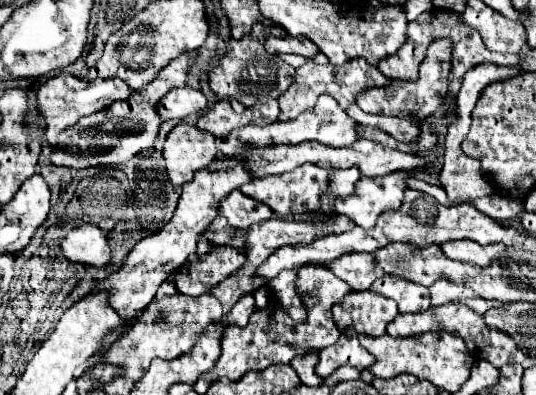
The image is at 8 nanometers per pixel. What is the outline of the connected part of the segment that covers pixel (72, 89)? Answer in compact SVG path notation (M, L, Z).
M61 72L47 82L39 86L39 110L47 118L47 142L51 146L57 146L57 138L61 132L71 128L79 118L89 116L93 112L99 112L107 106L111 106L117 100L127 100L133 96L133 88L127 86L121 78L107 78L107 80L81 80L77 76L71 76L67 72Z

